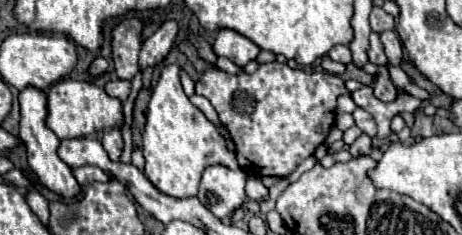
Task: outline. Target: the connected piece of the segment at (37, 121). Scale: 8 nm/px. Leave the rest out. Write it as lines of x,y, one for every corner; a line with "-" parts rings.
26,88
20,92
20,108
22,108
22,116
20,116
20,138
26,144
26,152
28,152
28,164
30,168
36,172
36,176
40,178
40,182
52,190
54,194
62,196
62,198
74,198
80,192
80,184
76,182
72,168
68,164
64,164
58,158
58,138
56,134
50,134
50,130
46,130
46,126
42,126
42,118
46,118
46,96
42,90
38,88

